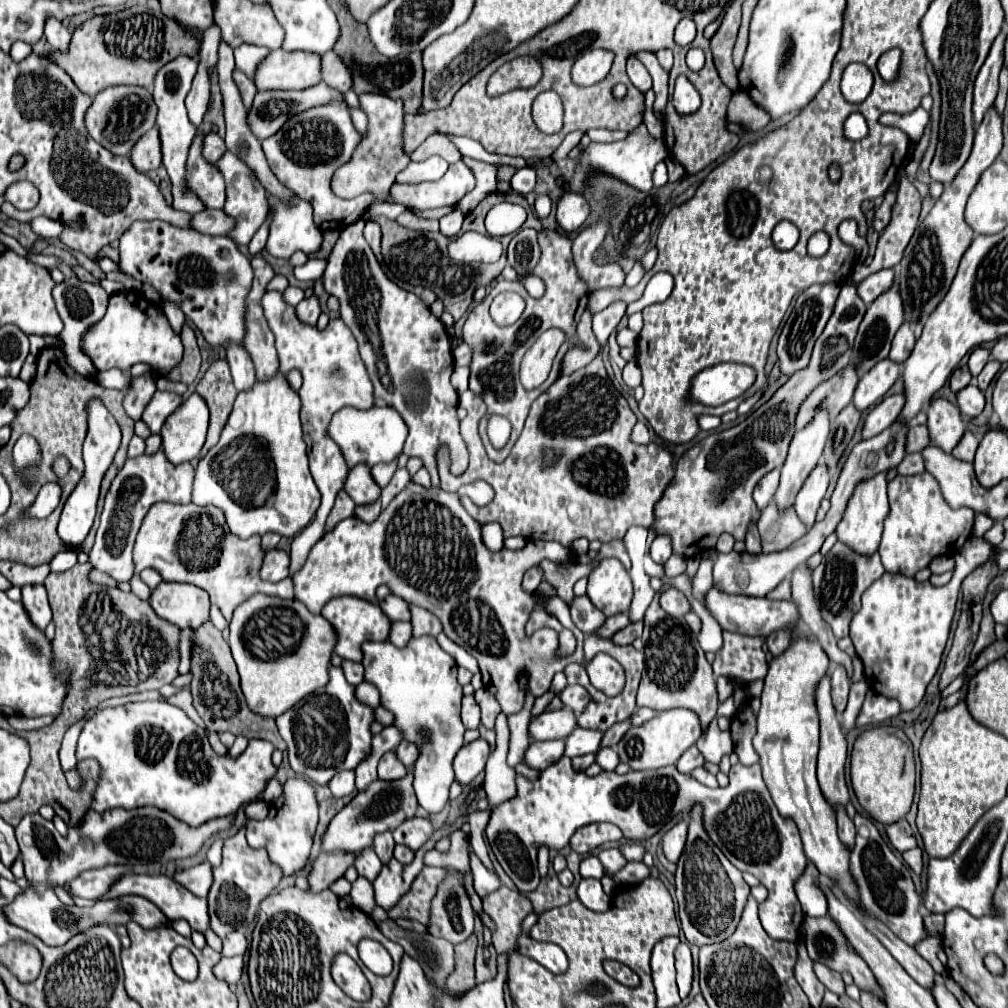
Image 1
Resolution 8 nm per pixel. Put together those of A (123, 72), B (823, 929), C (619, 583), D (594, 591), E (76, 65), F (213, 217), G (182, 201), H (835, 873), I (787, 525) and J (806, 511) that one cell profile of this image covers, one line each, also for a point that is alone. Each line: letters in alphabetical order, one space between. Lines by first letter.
A E
B
C D
F
G
H
I
J

